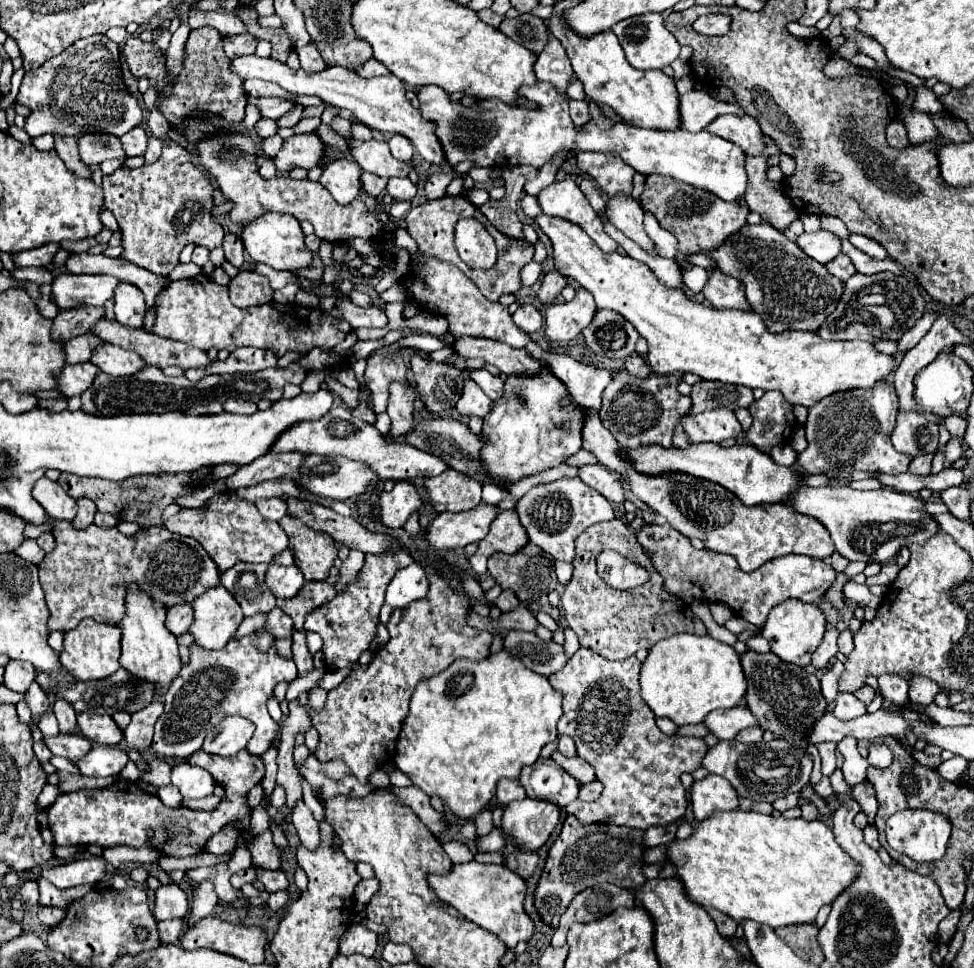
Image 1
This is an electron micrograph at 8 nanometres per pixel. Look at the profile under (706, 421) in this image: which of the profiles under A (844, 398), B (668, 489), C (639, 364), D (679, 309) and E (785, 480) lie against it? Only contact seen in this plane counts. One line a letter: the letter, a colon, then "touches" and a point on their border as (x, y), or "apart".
A: apart
B: apart
C: apart
D: apart
E: touches (704, 442)

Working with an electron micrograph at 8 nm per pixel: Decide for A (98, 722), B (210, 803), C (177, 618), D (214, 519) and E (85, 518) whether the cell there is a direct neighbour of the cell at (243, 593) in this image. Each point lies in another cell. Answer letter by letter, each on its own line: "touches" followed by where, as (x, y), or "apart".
A: apart
B: apart
C: apart
D: touches (244, 562)
E: apart

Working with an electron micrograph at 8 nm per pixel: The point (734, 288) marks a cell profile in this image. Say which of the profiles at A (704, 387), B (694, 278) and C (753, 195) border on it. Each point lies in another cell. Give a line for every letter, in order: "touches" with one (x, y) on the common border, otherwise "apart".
A: apart
B: touches (707, 279)
C: apart

